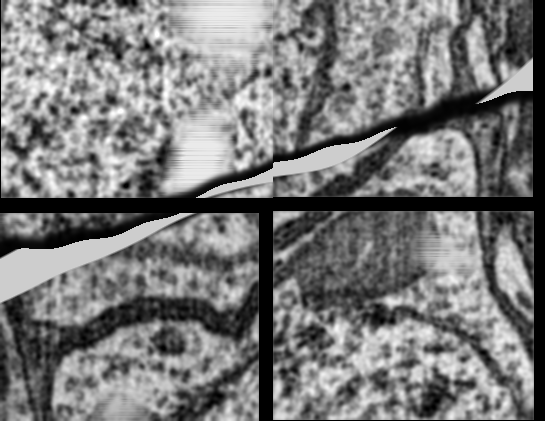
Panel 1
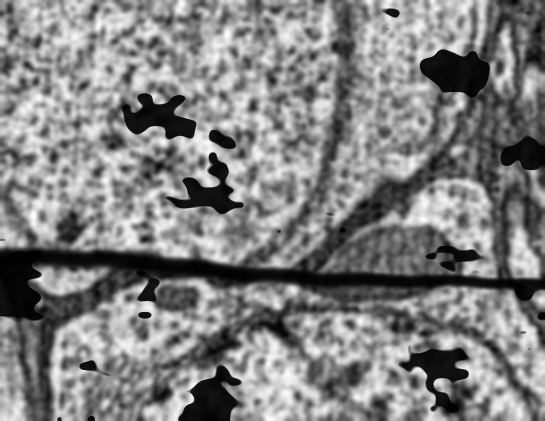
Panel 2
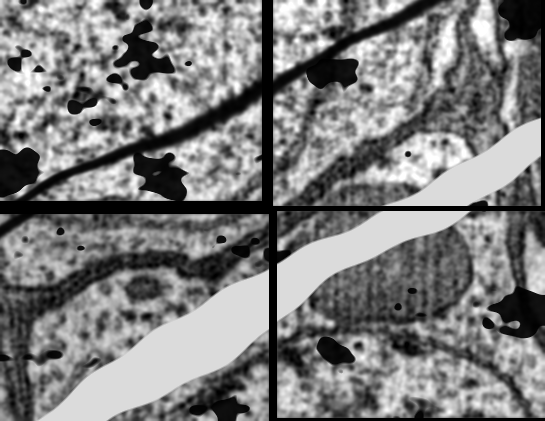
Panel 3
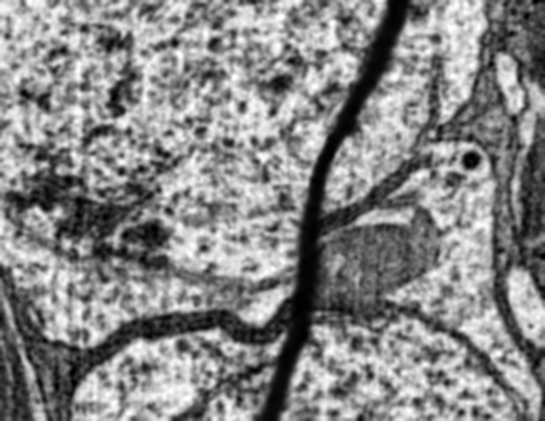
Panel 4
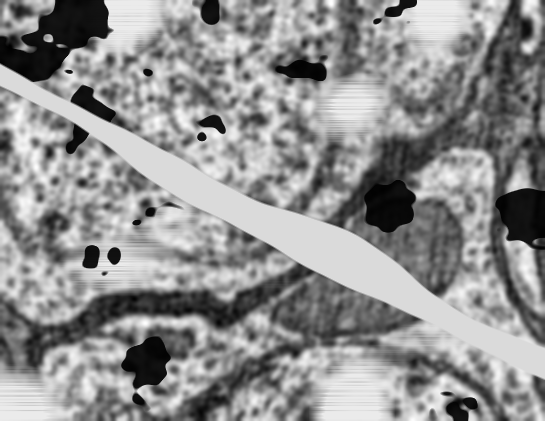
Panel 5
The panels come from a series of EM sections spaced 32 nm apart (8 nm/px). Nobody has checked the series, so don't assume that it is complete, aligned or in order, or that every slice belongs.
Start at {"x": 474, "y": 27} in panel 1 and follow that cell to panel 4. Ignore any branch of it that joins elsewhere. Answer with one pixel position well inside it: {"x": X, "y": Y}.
{"x": 507, "y": 69}

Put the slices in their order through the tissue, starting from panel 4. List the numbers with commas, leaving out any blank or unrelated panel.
4, 1, 3, 2, 5

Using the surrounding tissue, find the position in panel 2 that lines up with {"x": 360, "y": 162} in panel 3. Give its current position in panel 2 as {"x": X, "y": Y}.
{"x": 383, "y": 211}

